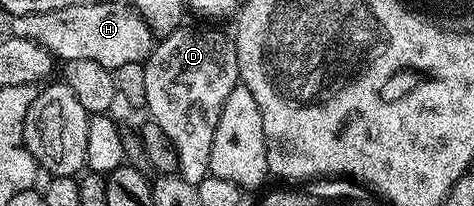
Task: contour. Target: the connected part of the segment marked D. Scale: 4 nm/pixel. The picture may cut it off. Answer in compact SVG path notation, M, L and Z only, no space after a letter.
M178 27L161 39L145 62L149 117L163 128L180 156L178 174L195 187L210 174L212 139L224 104L239 85L239 60L233 37L214 28Z

